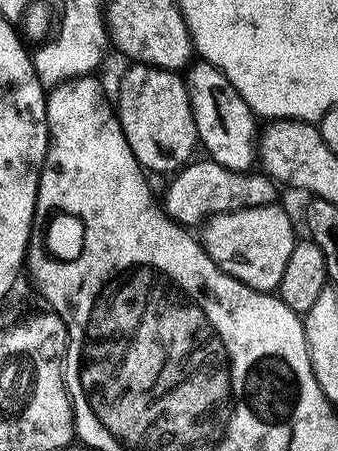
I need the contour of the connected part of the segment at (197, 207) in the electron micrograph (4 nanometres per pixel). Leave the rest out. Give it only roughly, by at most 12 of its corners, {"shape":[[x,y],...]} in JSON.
{"shape":[[203,158],[166,187],[164,211],[194,229],[275,202],[275,180]]}

